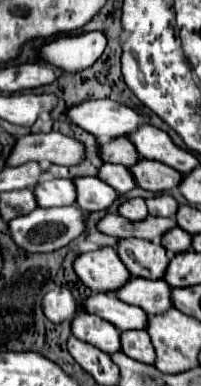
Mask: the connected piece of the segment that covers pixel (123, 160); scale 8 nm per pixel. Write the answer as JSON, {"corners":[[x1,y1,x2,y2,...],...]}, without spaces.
{"corners":[[118,136,110,142,98,142,98,154,104,162,114,162,122,166,132,166,138,160,134,144,124,136]]}

